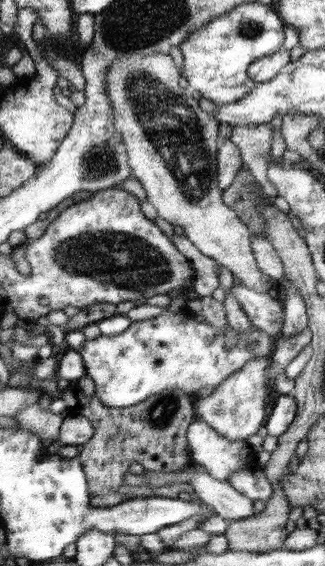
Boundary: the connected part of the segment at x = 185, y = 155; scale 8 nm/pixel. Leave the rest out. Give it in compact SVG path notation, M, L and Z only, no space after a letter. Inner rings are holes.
M128 54L124 58L114 60L108 72L107 86L107 98L111 100L114 110L112 113L115 116L115 128L122 134L129 152L132 176L141 182L147 194L146 200L153 204L158 216L173 226L183 228L183 234L203 254L231 271L243 285L257 293L269 292L272 285L265 281L266 277L258 267L250 227L225 200L221 200L221 187L215 166L219 120L199 105L200 96L188 86L187 77L183 76L183 71L179 71L179 64L176 64L169 54Z

